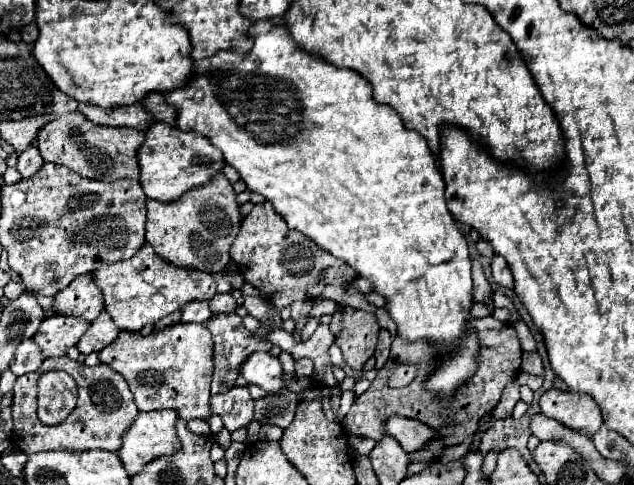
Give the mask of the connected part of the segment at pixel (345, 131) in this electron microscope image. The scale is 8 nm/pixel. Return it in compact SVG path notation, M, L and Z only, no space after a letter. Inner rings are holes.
M255 21L249 27L249 39L253 41L251 51L247 51L247 53L219 51L211 57L199 59L193 63L195 71L193 71L191 79L183 87L165 93L165 101L169 105L173 105L177 111L177 119L175 119L177 125L175 127L181 131L197 131L197 133L205 135L223 153L225 163L231 165L233 169L237 169L241 179L247 183L249 191L261 193L267 201L271 201L275 211L285 219L285 223L291 229L301 231L307 239L317 243L323 251L349 263L359 273L359 277L369 279L373 285L373 291L385 299L385 311L389 313L389 317L397 325L397 337L401 337L407 343L415 343L415 341L423 339L433 349L439 351L439 355L435 359L435 369L425 379L425 389L429 393L433 393L437 399L453 397L457 393L457 389L461 385L465 385L475 375L477 365L479 365L481 345L477 341L479 339L477 333L471 331L473 283L471 283L471 259L469 259L469 251L467 251L467 241L465 241L465 235L457 229L457 223L445 205L443 177L441 177L441 171L437 169L433 151L427 147L427 141L421 135L405 129L401 117L395 113L393 107L387 107L387 105L377 103L373 99L373 89L361 73L357 73L353 69L345 69L345 67L343 69L333 67L331 63L327 63L319 57L313 57L307 51L299 49L283 25L273 25L271 21Z

